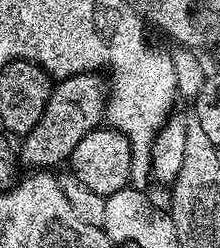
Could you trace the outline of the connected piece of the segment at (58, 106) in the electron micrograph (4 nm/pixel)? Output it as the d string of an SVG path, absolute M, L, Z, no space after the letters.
M100 72L76 73L70 77L62 77L54 84L51 91L51 99L47 99L47 108L43 110L43 119L31 127L29 133L24 134L19 141L19 161L26 165L29 171L49 171L52 165L64 166L70 155L75 151L75 146L81 142L83 135L87 135L92 129L98 128L107 117L107 81Z

